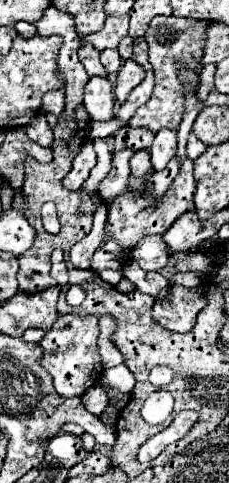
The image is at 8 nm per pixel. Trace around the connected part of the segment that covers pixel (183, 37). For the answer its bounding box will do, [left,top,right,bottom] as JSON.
[129,16,209,132]

